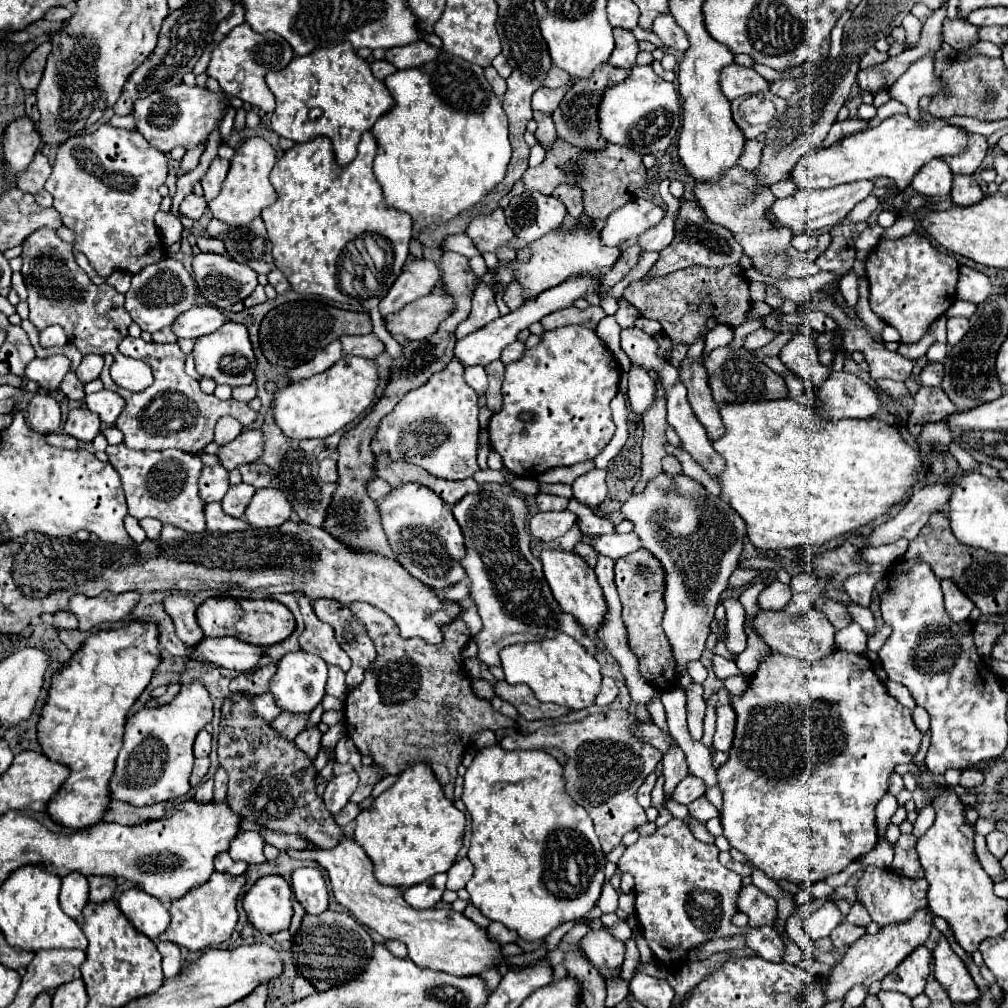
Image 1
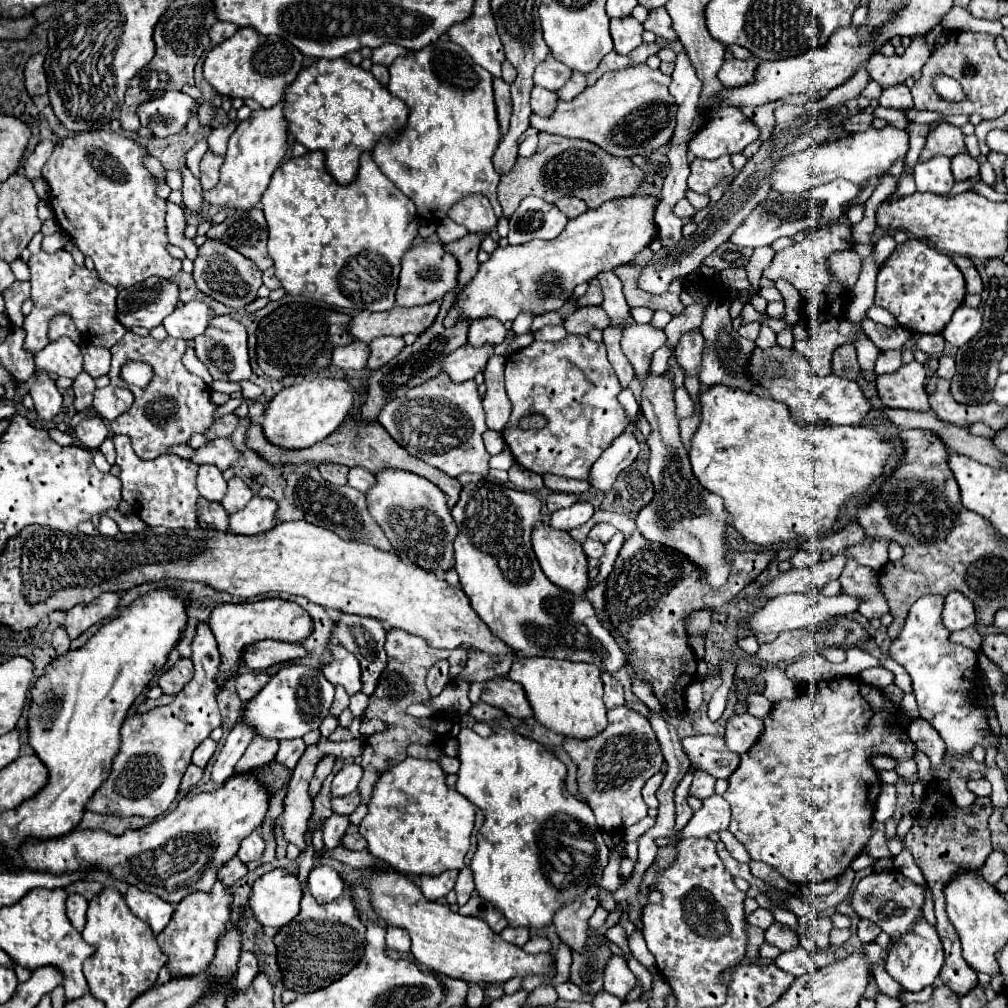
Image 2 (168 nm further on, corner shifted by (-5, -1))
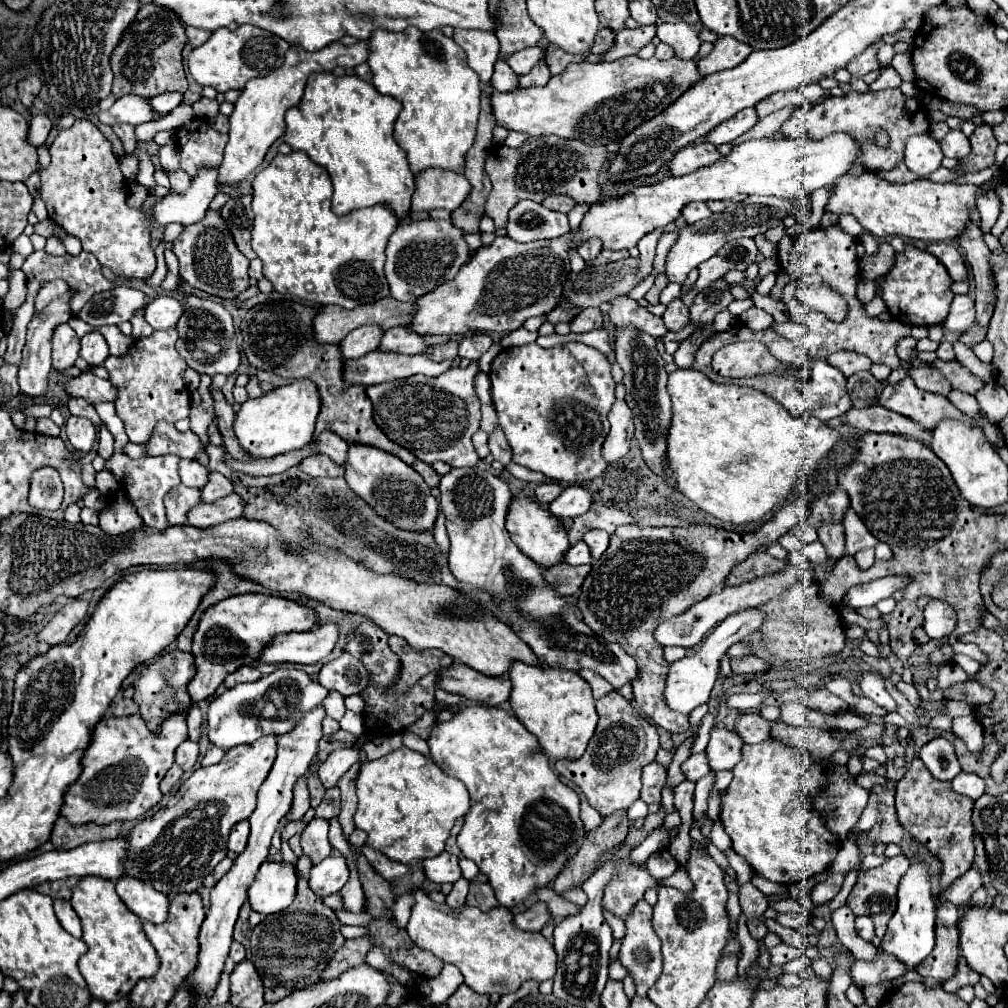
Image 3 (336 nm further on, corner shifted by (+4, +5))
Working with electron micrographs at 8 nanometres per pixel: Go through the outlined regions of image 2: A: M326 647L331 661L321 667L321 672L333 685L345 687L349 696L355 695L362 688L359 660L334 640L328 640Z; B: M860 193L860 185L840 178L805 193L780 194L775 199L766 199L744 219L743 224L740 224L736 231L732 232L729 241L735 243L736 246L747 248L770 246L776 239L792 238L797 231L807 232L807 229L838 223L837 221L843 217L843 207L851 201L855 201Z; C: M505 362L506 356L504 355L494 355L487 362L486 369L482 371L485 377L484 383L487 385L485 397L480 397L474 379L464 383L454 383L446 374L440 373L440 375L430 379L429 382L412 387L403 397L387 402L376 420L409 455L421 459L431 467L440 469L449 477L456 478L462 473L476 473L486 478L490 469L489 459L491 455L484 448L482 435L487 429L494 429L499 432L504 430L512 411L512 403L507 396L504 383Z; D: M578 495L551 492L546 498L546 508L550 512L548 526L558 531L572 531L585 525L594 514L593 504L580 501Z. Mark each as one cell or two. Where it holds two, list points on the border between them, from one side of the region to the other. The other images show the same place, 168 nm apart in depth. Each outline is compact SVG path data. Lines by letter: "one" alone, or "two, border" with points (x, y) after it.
A: one
B: one
C: two, border (482, 397), (481, 404), (484, 421), (488, 428)
D: two, border (579, 501), (566, 507), (558, 508), (550, 513)

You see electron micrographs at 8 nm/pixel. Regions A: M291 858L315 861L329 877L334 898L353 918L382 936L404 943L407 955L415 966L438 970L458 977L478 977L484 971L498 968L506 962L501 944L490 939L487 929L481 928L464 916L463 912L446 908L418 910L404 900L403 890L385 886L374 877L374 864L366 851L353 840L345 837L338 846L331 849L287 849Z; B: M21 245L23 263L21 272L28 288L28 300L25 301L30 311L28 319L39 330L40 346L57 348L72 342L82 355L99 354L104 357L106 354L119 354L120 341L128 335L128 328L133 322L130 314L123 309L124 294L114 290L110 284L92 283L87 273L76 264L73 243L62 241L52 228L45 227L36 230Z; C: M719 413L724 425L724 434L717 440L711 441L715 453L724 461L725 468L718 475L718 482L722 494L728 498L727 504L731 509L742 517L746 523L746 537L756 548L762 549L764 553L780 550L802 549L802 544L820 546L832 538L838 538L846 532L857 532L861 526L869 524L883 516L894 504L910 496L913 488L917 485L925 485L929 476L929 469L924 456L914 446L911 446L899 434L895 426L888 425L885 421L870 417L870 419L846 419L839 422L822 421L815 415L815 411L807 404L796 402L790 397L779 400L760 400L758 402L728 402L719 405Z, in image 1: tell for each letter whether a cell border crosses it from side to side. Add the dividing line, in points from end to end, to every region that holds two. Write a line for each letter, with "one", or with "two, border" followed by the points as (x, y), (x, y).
A: one
B: two, border (39, 331), (49, 324), (56, 324), (63, 330), (69, 341)
C: one

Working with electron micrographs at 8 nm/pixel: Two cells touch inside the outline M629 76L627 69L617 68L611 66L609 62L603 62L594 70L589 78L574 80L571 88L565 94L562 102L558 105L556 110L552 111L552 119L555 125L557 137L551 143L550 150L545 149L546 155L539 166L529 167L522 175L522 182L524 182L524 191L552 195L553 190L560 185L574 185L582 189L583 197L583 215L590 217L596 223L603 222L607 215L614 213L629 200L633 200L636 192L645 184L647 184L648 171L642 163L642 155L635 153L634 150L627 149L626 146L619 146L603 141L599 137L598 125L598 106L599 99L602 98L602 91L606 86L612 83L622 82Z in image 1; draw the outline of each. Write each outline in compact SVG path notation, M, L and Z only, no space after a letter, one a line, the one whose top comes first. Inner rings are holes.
M603 62L594 70L589 78L574 80L571 88L565 94L562 102L556 110L552 111L552 119L555 125L557 138L562 138L566 142L570 142L573 146L584 148L585 150L602 150L602 147L607 146L607 142L599 137L598 125L598 106L599 99L602 98L602 91L606 86L612 83L622 82L629 76L627 69L611 66L609 62Z
M555 137L550 150L545 149L545 152L542 163L527 168L522 175L525 193L534 191L552 195L557 186L579 186L582 189L583 215L594 219L596 223L603 222L607 215L633 200L636 192L647 184L648 171L642 163L643 156L626 146L607 143L602 150L585 150Z

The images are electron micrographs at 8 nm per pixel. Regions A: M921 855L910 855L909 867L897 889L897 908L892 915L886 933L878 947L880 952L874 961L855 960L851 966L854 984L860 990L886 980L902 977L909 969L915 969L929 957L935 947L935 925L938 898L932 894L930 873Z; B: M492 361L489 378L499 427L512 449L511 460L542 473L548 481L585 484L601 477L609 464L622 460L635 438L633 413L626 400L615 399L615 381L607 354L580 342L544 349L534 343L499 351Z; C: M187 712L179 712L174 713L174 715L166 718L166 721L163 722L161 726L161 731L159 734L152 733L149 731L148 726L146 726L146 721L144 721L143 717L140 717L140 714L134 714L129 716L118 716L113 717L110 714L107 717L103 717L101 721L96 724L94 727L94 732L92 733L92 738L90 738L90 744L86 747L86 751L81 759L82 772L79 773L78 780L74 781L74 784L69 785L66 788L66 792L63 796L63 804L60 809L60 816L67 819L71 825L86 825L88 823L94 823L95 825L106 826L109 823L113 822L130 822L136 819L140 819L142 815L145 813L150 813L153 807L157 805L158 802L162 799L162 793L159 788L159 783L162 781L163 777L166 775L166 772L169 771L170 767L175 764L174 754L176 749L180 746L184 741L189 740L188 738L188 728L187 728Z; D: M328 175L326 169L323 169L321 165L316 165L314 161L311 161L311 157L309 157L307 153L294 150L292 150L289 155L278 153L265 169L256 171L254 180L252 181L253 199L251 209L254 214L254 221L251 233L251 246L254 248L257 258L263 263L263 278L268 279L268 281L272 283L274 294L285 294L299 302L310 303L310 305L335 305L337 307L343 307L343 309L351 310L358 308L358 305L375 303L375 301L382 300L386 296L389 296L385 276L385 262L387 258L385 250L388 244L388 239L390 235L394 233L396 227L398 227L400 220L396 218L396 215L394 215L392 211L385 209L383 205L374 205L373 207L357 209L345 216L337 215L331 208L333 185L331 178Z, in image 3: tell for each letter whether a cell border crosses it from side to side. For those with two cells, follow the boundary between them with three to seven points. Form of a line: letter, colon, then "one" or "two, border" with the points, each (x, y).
A: two, border (880, 951), (888, 952), (895, 956), (909, 968)
B: two, border (615, 399), (609, 408), (609, 429), (601, 449), (601, 455), (608, 464)
C: one
D: one

